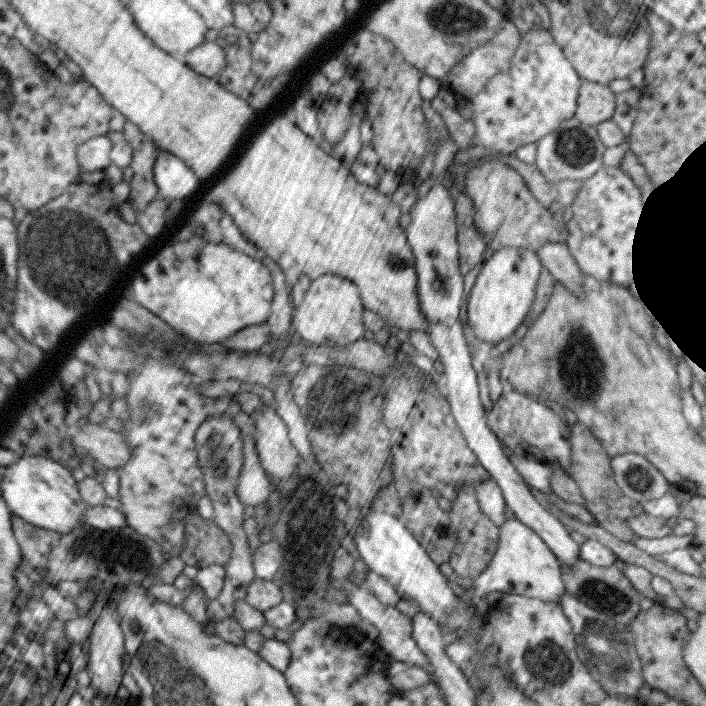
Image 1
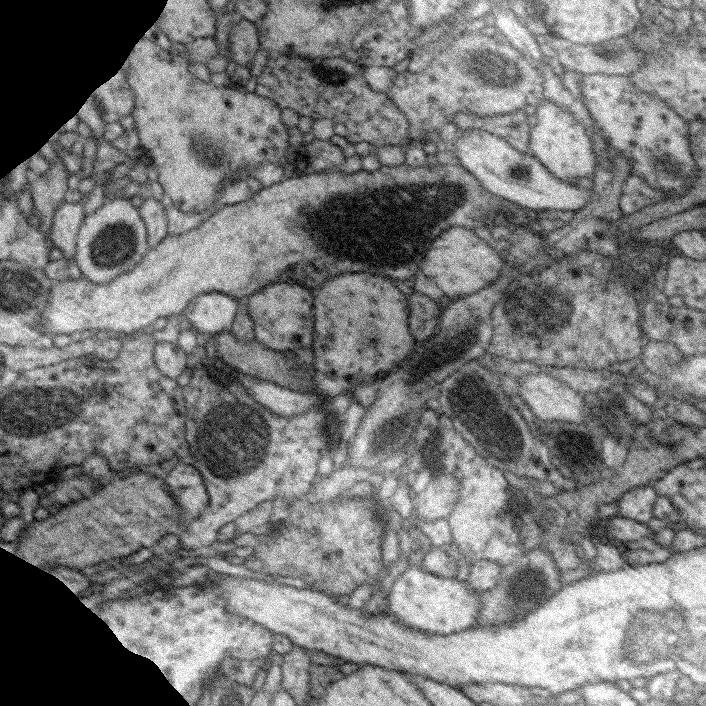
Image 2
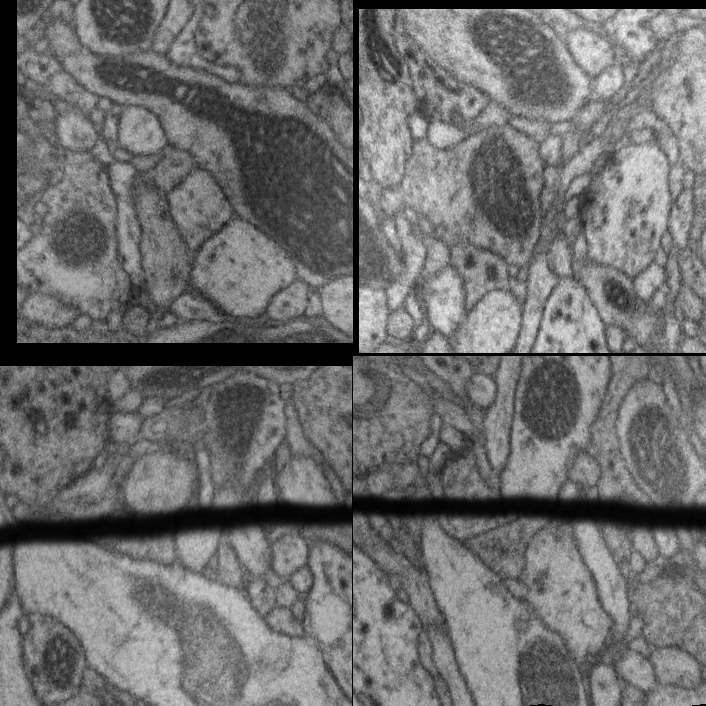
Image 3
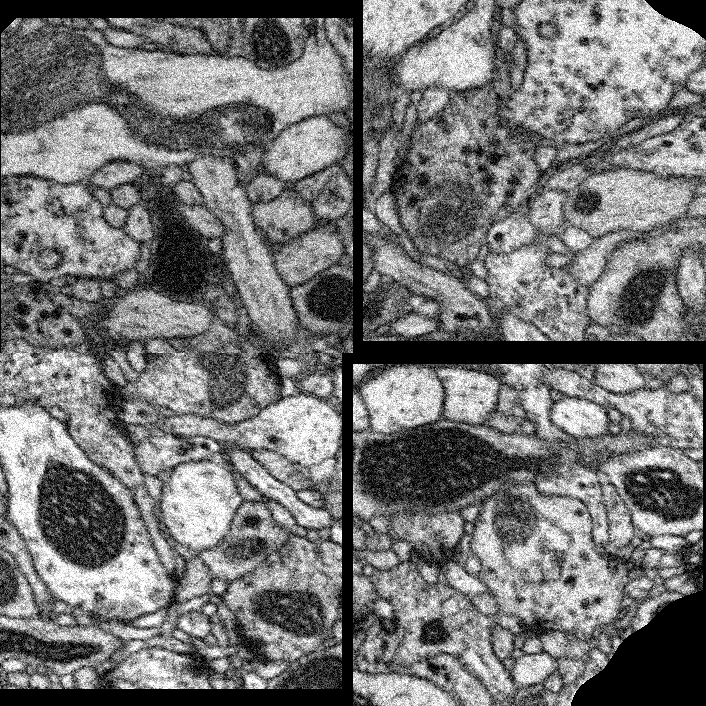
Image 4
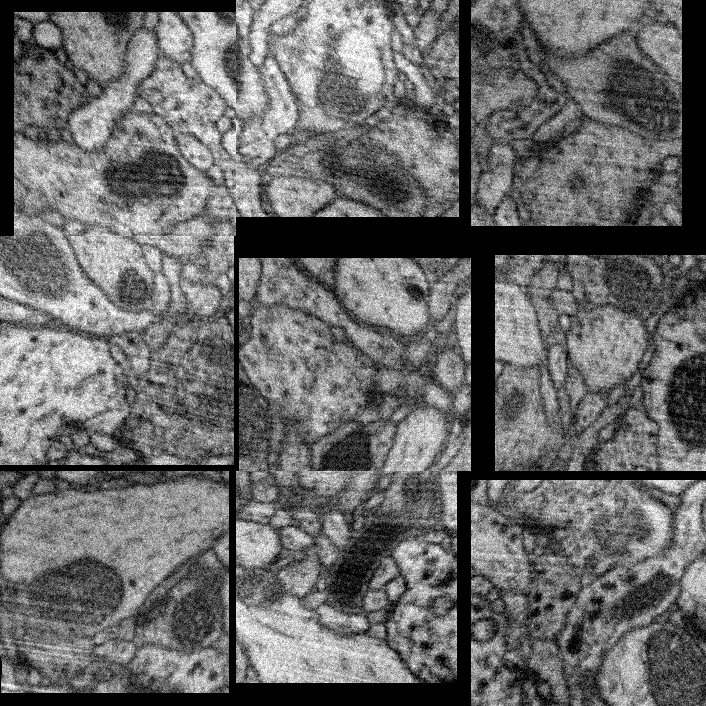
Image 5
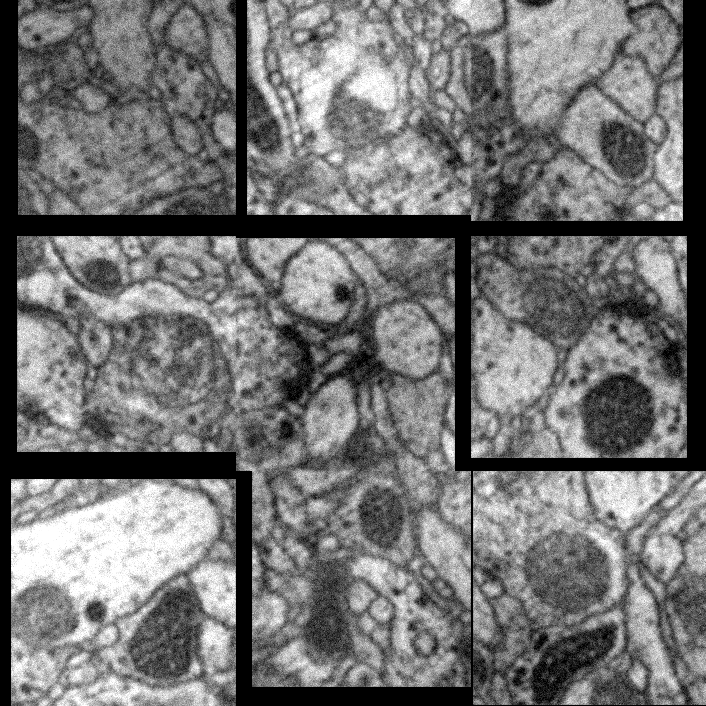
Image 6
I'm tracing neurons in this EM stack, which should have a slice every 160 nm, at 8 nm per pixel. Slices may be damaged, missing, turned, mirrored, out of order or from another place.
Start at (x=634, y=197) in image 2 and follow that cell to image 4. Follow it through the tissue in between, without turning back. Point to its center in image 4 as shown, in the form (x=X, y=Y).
(x=164, y=449)

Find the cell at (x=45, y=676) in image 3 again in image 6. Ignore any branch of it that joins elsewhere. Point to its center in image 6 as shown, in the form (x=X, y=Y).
(x=160, y=645)

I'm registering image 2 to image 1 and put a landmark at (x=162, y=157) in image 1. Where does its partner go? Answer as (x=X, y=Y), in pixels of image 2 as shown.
(x=198, y=311)

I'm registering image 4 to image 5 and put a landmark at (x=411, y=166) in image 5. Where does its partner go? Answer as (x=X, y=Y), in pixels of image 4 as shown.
(x=416, y=501)

